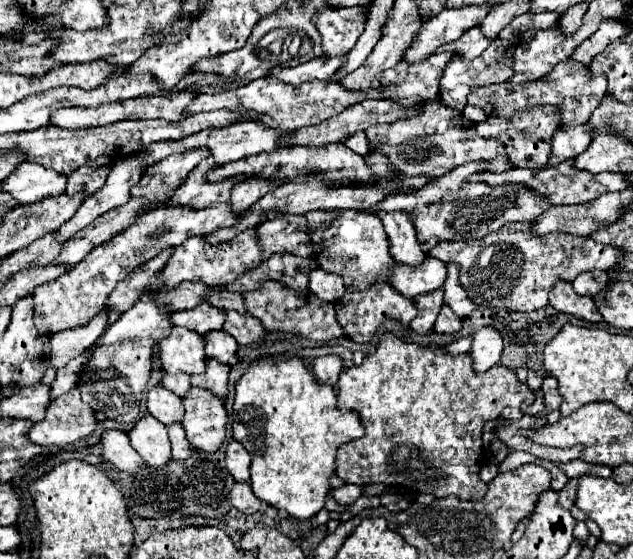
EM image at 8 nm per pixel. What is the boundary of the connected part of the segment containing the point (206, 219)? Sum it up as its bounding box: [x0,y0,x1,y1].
[33,204,239,336]

